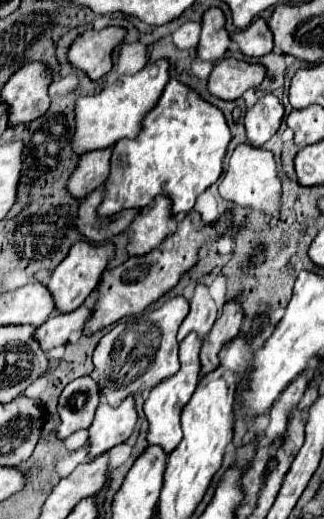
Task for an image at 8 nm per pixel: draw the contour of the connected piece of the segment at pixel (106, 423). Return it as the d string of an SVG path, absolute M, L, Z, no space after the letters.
M129 396L123 400L117 408L111 408L109 404L101 402L95 420L89 426L89 458L95 458L113 446L125 442L137 422L137 412L135 412L135 400Z

